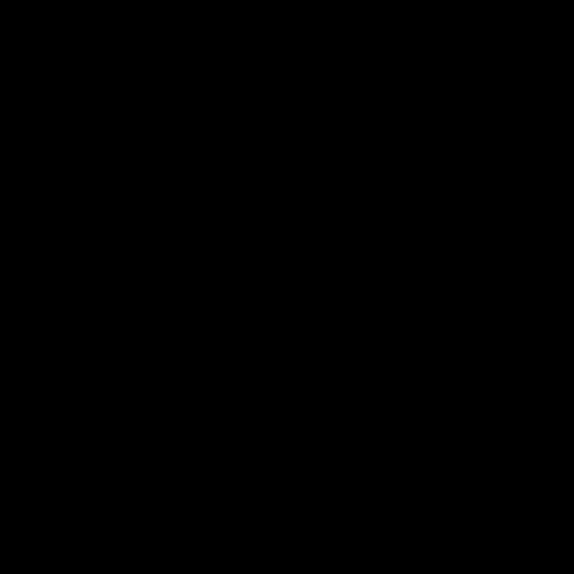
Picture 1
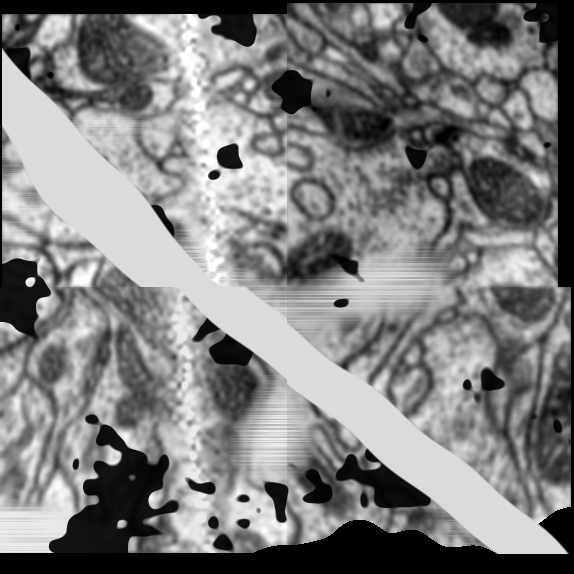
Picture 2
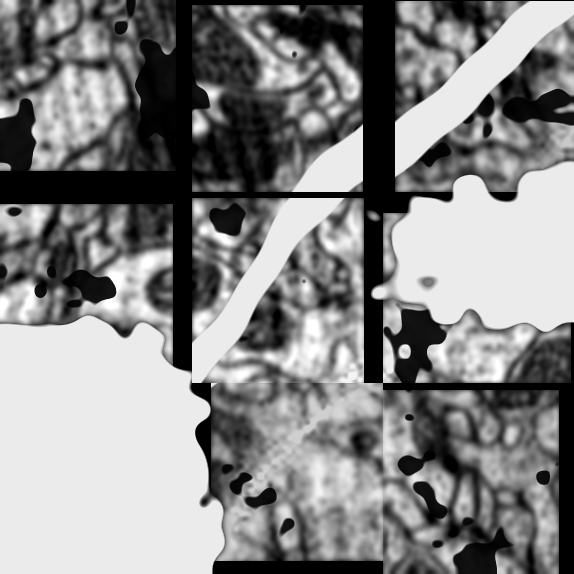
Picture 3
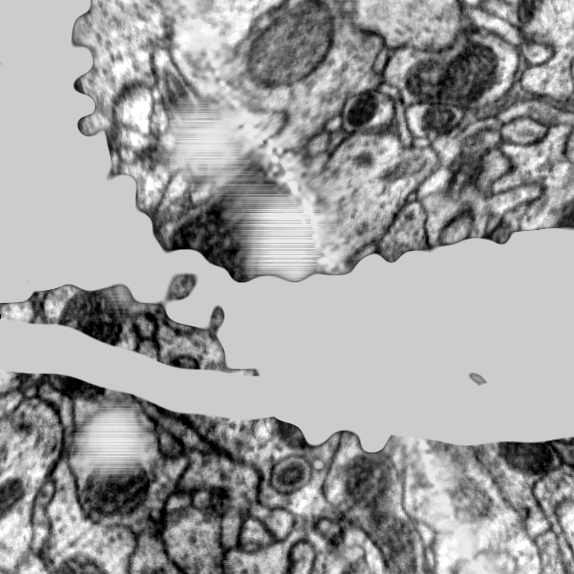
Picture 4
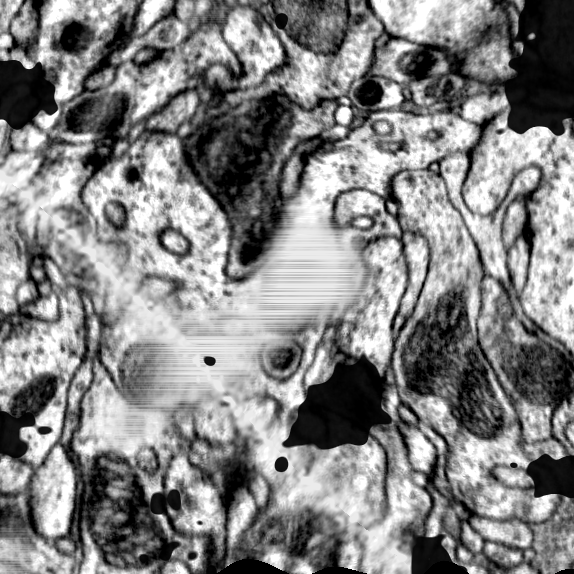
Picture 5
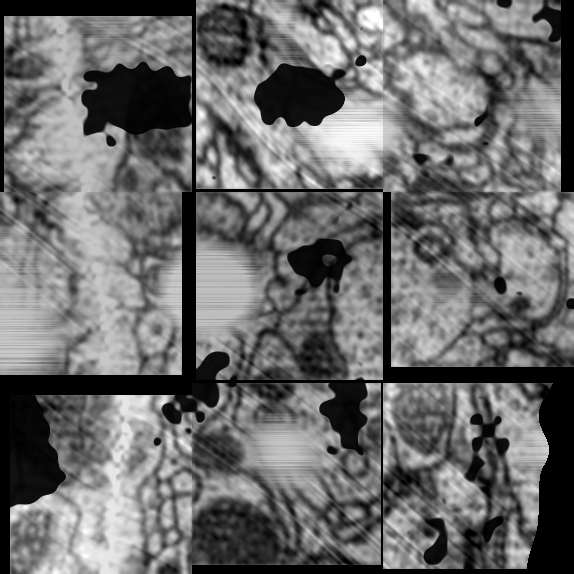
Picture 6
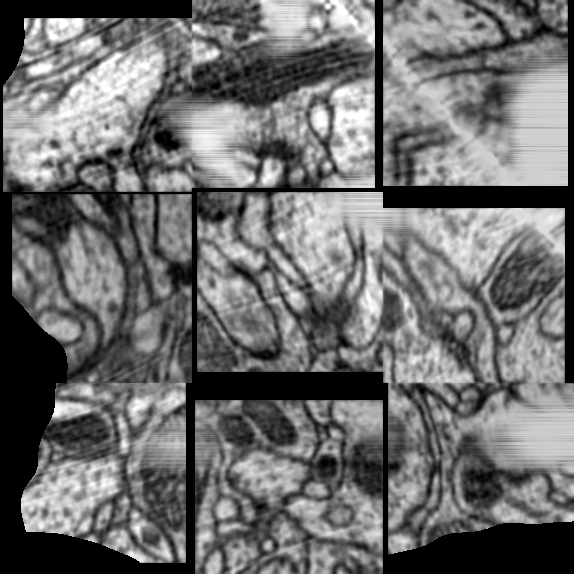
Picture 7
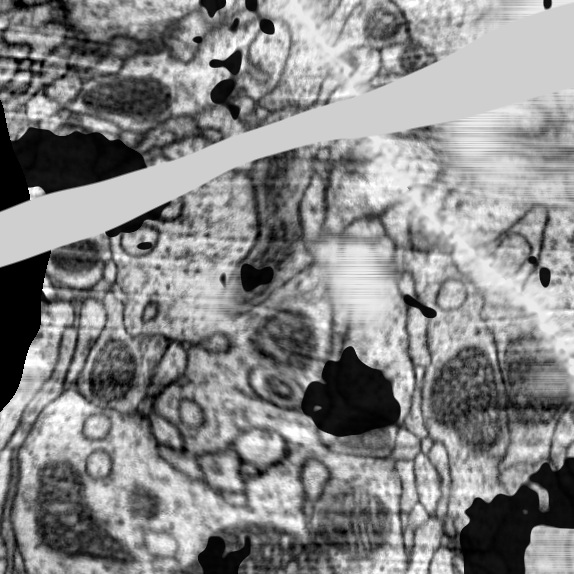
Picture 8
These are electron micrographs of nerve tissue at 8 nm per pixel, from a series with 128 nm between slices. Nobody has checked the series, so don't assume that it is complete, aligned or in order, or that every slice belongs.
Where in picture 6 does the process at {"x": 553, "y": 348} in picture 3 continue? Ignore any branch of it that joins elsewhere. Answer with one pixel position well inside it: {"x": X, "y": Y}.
{"x": 416, "y": 407}

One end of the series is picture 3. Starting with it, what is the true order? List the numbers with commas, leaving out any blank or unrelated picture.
3, 7, 6, 8, 5, 4, 2

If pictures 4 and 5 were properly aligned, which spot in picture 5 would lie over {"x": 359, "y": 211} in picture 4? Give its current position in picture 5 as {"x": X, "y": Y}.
{"x": 393, "y": 169}

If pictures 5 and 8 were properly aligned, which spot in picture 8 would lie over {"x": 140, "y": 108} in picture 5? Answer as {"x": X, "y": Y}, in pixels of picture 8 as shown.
{"x": 176, "y": 109}

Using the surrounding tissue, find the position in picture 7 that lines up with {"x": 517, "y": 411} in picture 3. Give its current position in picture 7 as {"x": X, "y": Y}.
{"x": 518, "y": 300}

